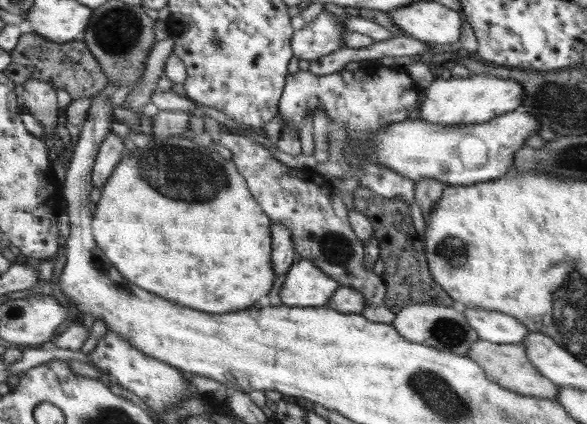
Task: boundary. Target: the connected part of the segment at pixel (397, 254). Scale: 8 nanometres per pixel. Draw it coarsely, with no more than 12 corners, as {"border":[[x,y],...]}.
{"border":[[370,195],[389,310],[451,306],[430,273],[410,205]]}

